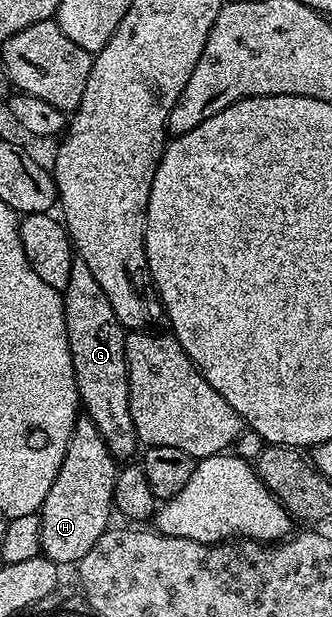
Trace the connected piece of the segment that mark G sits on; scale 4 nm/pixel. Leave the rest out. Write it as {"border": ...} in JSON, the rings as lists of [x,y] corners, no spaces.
{"border":[[[74,256],[71,263],[71,279],[67,279],[63,300],[67,343],[77,380],[80,408],[87,420],[95,423],[103,443],[107,443],[110,455],[115,459],[132,458],[129,456],[139,449],[139,442],[135,419],[131,419],[129,368],[125,358],[127,331],[121,326],[119,319],[115,319],[111,299],[107,299],[103,287],[99,287],[91,267],[87,267],[87,263],[83,263],[79,256]]]}

